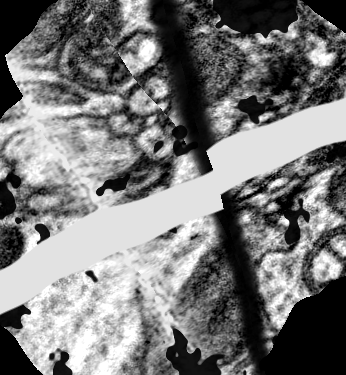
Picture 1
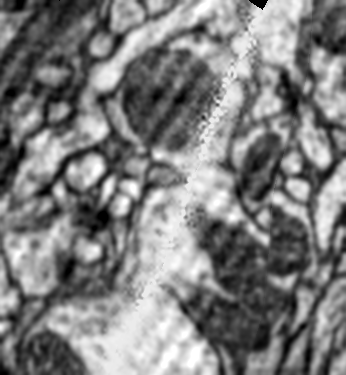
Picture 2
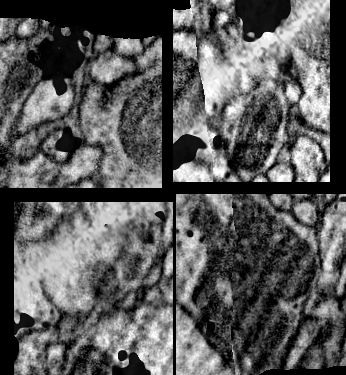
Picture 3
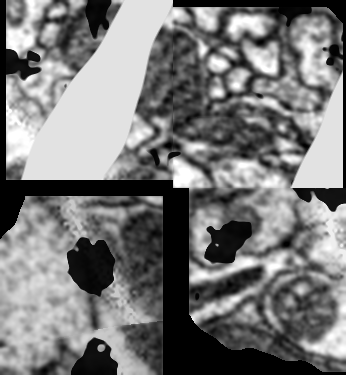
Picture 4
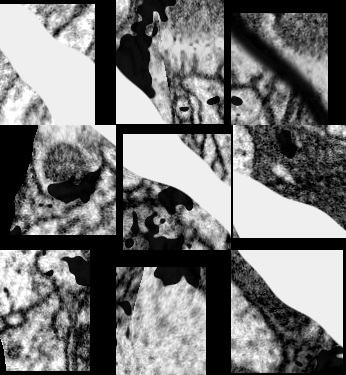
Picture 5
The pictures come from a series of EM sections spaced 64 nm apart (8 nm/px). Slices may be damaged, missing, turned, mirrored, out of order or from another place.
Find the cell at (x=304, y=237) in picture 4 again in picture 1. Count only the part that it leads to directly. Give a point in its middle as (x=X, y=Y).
(x=126, y=126)

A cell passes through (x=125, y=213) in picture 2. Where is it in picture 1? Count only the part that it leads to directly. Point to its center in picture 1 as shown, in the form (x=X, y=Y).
(x=154, y=87)

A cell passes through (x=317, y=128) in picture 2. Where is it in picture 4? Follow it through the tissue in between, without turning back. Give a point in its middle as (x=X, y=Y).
(x=262, y=57)

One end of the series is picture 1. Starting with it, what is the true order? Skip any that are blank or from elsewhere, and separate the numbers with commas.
1, 4, 5, 3, 2

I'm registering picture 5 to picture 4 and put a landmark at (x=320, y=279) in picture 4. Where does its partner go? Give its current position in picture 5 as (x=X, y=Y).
(x=95, y=162)

